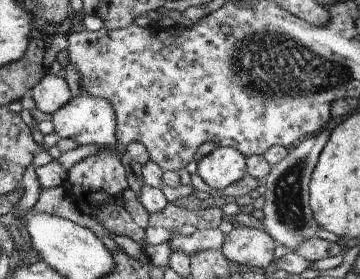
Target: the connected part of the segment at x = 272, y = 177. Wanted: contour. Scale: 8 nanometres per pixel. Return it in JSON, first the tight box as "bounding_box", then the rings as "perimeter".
{"bounding_box":[264,129,331,251],"perimeter":[[[322,129],[314,135],[305,137],[297,147],[292,147],[288,155],[273,165],[265,180],[266,202],[264,203],[264,231],[267,231],[278,245],[289,247],[289,251],[295,251],[299,245],[312,236],[324,236],[321,227],[313,218],[311,207],[309,206],[309,183],[311,175],[319,160],[324,146],[331,136],[331,129]]]}

